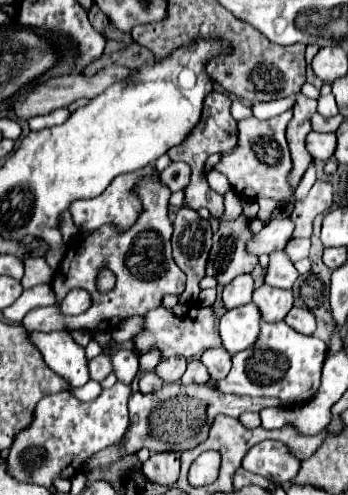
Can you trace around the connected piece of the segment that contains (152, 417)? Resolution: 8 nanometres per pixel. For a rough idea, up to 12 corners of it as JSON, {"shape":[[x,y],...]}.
{"shape":[[165,384],[131,396],[121,446],[85,470],[149,448],[185,452],[207,438],[217,414],[239,418],[281,406],[275,398]]}

